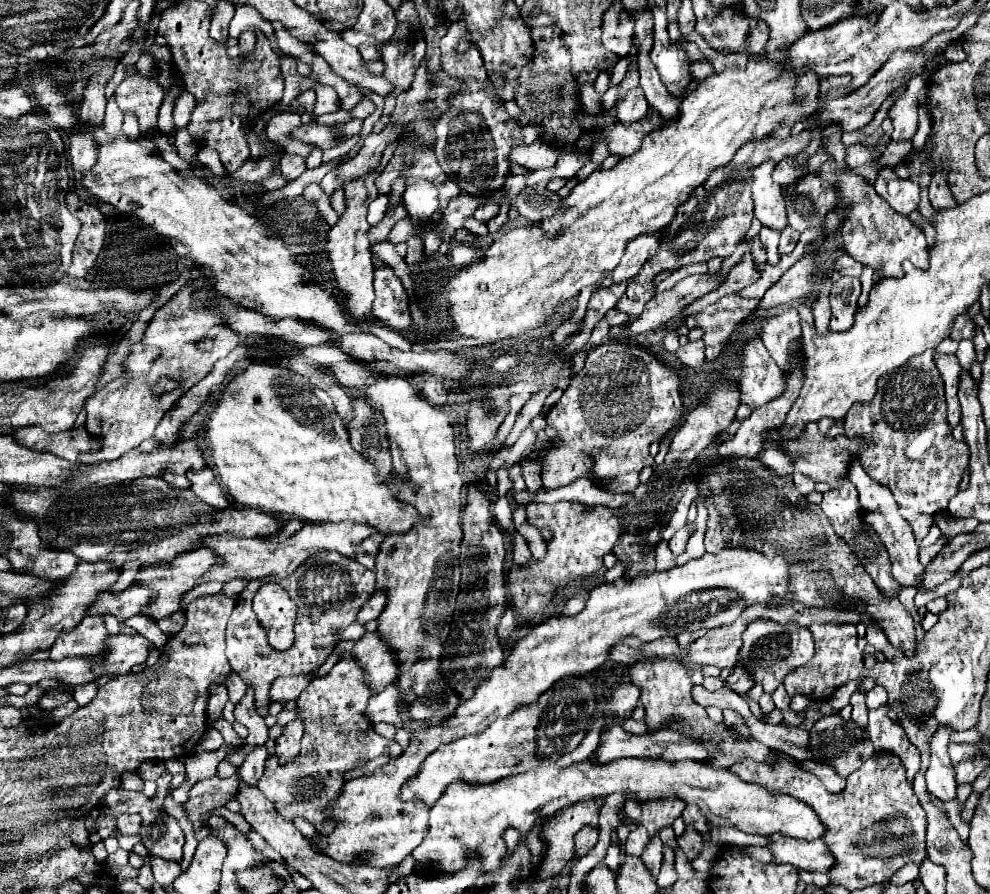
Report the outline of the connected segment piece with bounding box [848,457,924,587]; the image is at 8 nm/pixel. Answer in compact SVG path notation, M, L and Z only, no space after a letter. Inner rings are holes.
M854 457L848 465L848 479L854 483L854 487L858 489L860 495L860 505L864 509L864 521L870 523L874 527L874 531L878 533L880 541L884 543L884 547L890 553L890 561L892 561L892 575L898 583L902 585L918 585L918 577L924 573L924 565L918 559L918 543L914 541L912 529L908 527L908 521L900 515L900 509L892 497L892 493L888 491L888 487L882 487L880 483L876 483L874 479L870 479L866 475L866 471L860 465L860 459Z

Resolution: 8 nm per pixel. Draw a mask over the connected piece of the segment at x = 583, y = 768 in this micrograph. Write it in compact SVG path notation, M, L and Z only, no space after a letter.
M586 759L564 769L532 769L490 785L452 783L430 809L428 835L416 851L412 851L416 867L456 873L470 865L468 853L476 851L482 871L494 871L506 855L506 843L502 839L504 829L516 827L526 835L538 817L550 817L584 799L604 799L616 791L626 793L628 799L636 799L638 803L680 799L686 805L696 805L710 825L730 825L746 833L782 833L802 839L818 839L824 833L824 825L806 803L790 795L772 795L764 787L742 781L728 769L712 769L710 765L692 759L674 763L664 759L616 759L604 765Z

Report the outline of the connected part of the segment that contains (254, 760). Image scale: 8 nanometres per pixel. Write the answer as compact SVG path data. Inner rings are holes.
M256 745L246 753L244 763L240 765L240 777L248 783L248 785L256 785L258 777L264 771L264 761L268 757L268 749L266 745Z

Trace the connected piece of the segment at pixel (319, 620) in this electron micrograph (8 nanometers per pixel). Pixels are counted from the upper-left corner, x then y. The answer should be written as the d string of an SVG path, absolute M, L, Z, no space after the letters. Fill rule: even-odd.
M318 551L316 555L312 555L312 559L304 561L292 575L280 579L278 583L284 585L284 589L292 595L294 603L298 605L298 617L294 627L296 637L294 637L294 645L288 651L270 649L266 631L252 609L254 589L246 589L244 593L240 593L226 629L226 657L230 661L230 667L244 679L244 683L250 683L254 687L256 691L254 701L260 715L266 713L266 707L270 703L268 687L272 679L280 675L310 673L326 661L334 643L338 641L334 633L354 623L360 607L372 597L374 571L366 569L364 565L348 557L340 557L334 551Z

